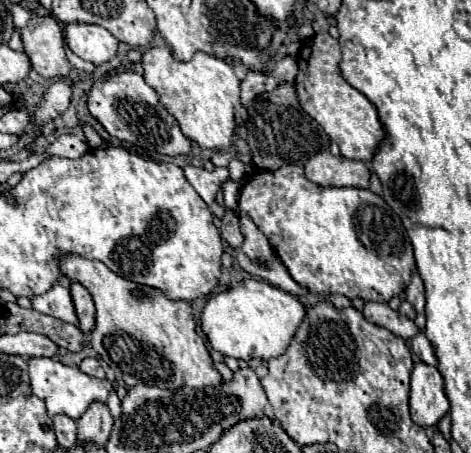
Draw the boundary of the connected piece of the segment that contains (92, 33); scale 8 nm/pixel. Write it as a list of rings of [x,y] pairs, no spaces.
[[[70,23],[64,25],[64,37],[68,47],[94,65],[102,65],[116,55],[118,39],[100,25],[90,23]]]

